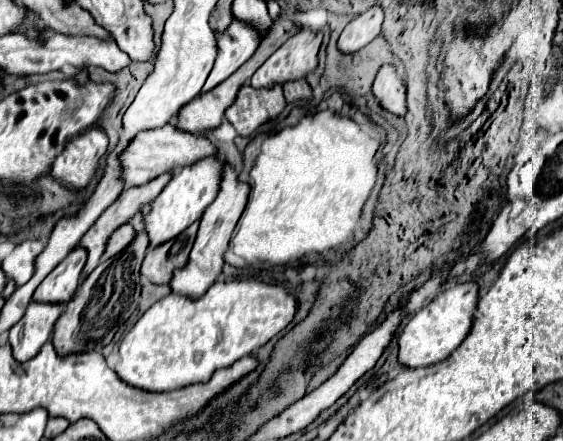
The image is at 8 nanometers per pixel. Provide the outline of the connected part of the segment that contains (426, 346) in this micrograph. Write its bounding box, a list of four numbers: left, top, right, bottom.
[398,283,478,369]

